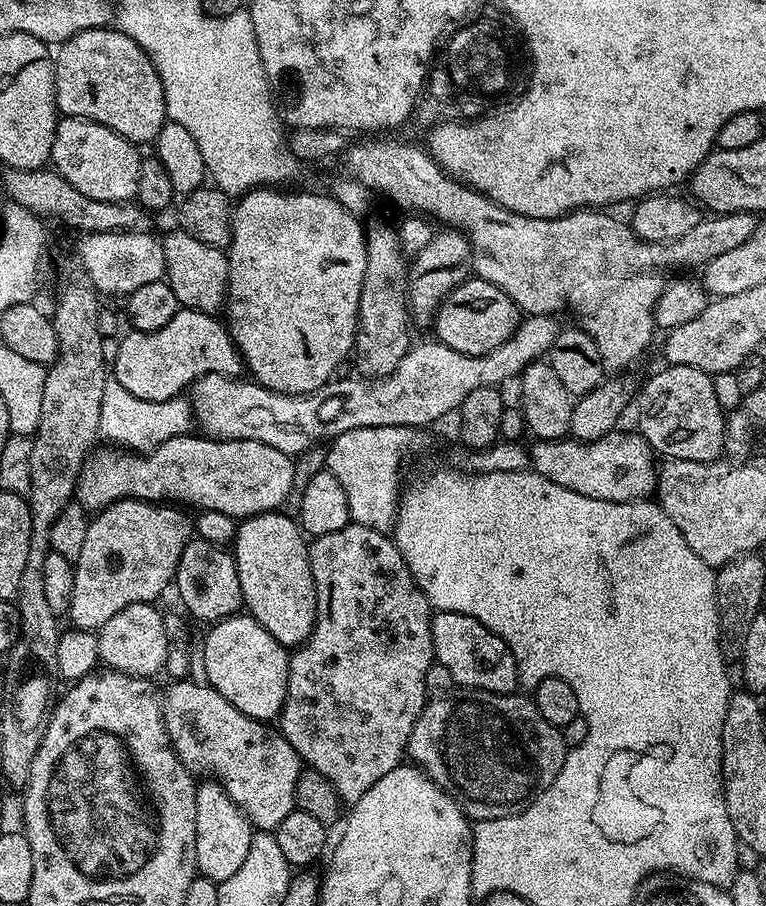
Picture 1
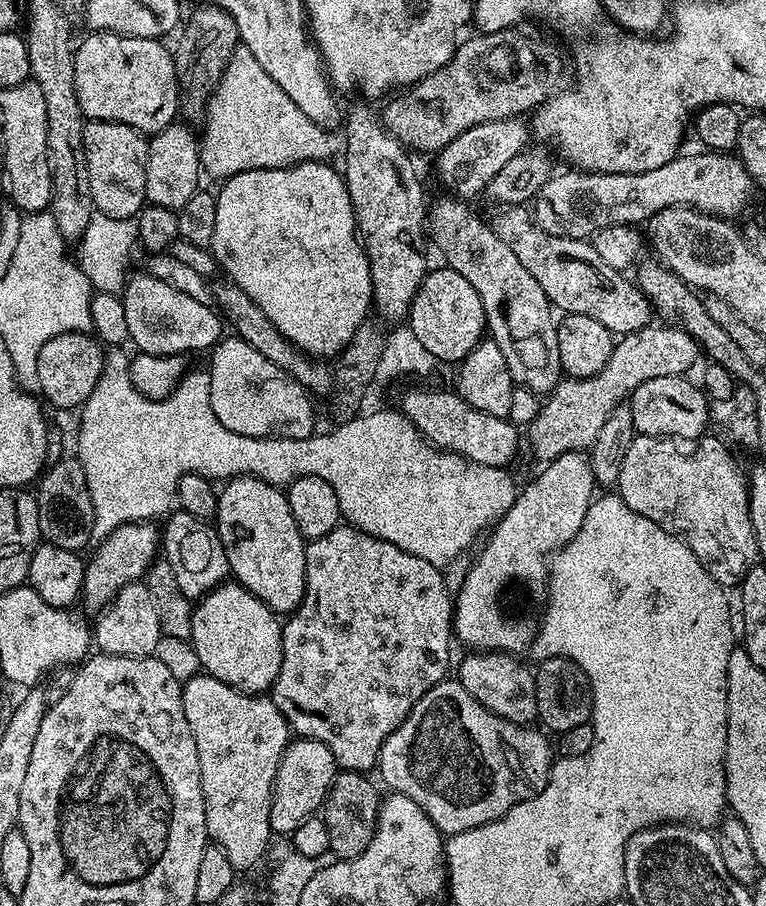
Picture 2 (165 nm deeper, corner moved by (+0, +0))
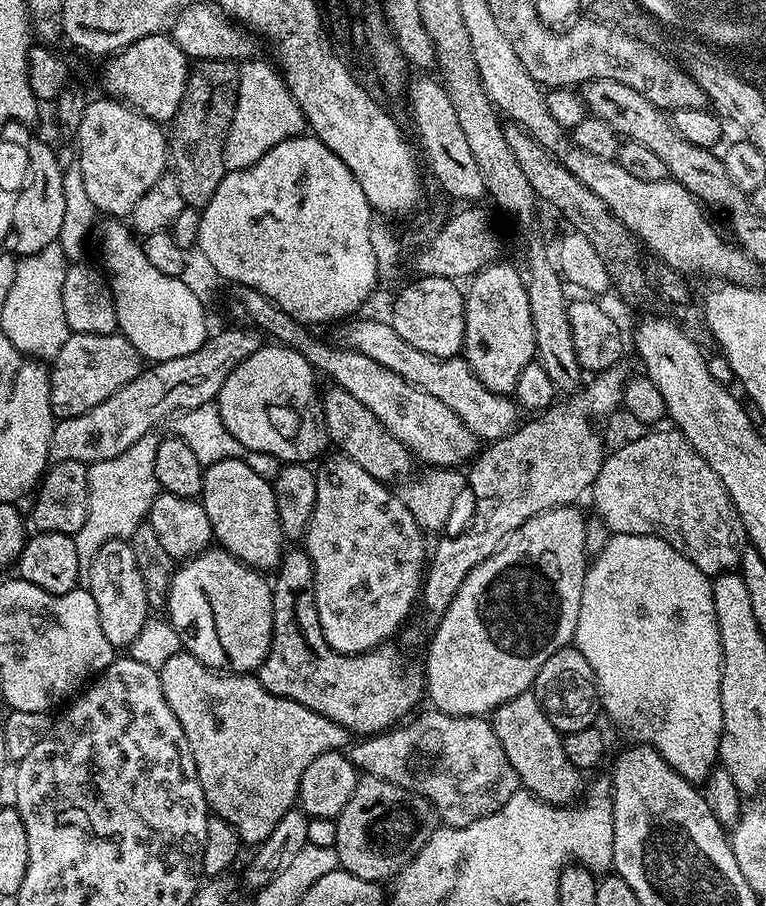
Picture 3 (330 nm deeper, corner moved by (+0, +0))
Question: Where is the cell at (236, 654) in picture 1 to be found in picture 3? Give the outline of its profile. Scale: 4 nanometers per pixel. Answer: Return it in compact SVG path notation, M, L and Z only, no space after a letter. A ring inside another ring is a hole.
M210 546L172 573L166 619L178 632L183 651L190 653L208 668L229 674L252 674L262 666L272 641L272 585L263 571L244 564L226 549Z

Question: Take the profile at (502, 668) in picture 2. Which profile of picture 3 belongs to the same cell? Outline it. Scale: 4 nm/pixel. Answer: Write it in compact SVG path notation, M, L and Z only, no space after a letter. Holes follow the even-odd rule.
M529 690L518 694L510 702L498 706L496 711L491 713L490 723L494 734L498 734L498 742L502 742L502 750L506 750L506 758L510 758L510 766L514 766L518 774L523 791L531 792L538 799L545 800L547 804L568 806L575 801L572 799L580 788L581 769L575 768L570 758L566 758L562 733L553 726L550 718L546 718L542 706L536 700L535 691Z

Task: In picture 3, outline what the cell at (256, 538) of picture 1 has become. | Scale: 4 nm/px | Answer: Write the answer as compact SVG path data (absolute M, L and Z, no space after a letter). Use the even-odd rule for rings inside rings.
M244 460L214 462L205 467L204 488L199 499L206 510L206 518L210 518L212 539L219 547L257 570L272 570L279 565L286 551L286 541L278 522L271 480L254 474Z

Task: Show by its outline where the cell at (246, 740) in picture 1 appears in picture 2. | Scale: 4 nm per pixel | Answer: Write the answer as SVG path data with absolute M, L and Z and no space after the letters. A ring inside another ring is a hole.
M296 738L289 743L282 754L282 762L278 766L276 781L272 787L270 802L270 826L273 833L290 834L306 822L306 818L317 815L324 807L324 799L328 796L330 786L334 782L338 765L334 754L322 742Z

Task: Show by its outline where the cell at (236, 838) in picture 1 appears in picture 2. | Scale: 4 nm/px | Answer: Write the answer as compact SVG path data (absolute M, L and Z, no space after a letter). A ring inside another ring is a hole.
M199 674L190 677L189 680L183 681L182 687L182 706L186 714L186 722L190 722L190 734L194 734L194 742L198 746L198 766L200 767L200 781L202 782L202 798L204 799L204 809L206 810L206 830L208 831L208 839L213 844L217 844L226 854L226 858L230 858L230 866L234 866L237 870L244 868L252 868L264 856L264 851L268 848L268 839L274 836L272 827L270 826L270 802L272 801L272 787L276 781L278 774L278 766L282 762L282 754L288 749L290 743L290 729L286 718L278 710L276 703L267 695L253 694L251 692L239 692L234 686L230 686L226 682L222 682L218 678L207 674Z

